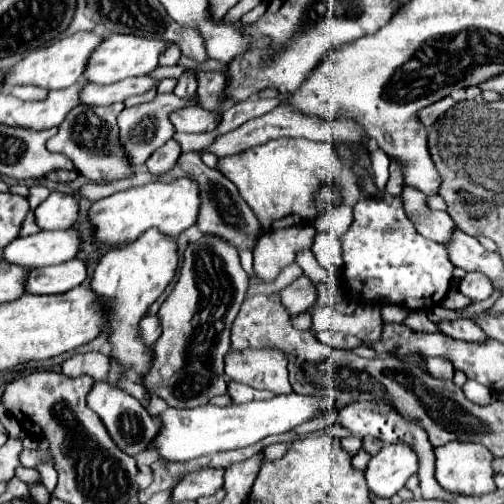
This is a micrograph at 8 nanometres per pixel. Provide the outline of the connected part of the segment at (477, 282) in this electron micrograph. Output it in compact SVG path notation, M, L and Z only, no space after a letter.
M467 273L467 275L461 279L459 291L475 303L475 301L483 301L483 299L487 299L487 297L491 295L493 287L489 287L489 279L485 279L485 275Z

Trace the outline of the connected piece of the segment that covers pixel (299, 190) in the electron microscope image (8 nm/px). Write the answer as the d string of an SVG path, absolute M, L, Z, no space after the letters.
M275 139L263 145L257 145L239 155L219 159L221 173L231 179L241 197L253 209L263 229L281 229L289 225L297 225L305 219L315 219L317 209L309 199L313 199L313 191L321 187L321 179L333 179L341 191L345 191L343 203L355 205L361 197L355 185L353 169L341 159L335 147L329 143L309 141L309 139Z

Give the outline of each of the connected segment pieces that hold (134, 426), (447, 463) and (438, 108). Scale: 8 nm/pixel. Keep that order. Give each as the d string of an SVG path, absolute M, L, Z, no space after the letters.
M99 381L93 385L93 389L87 395L87 405L101 417L111 439L127 455L135 457L137 453L145 451L149 445L149 439L153 439L153 435L157 435L157 425L155 425L153 417L147 413L147 409L135 397L121 391L119 387L109 387L107 381Z
M449 441L441 447L435 449L435 457L437 457L437 469L435 469L435 479L439 481L439 485L451 493L459 493L459 495L487 495L493 493L497 487L493 483L493 469L491 469L491 461L493 455L489 455L489 451L485 451L485 447L481 447L479 443L473 441Z
M445 97L445 99L441 99L441 101L437 101L437 103L433 103L433 105L429 105L429 107L425 107L423 111L419 111L419 117L421 117L421 123L425 125L425 127L429 127L429 125L433 125L447 109L451 109L453 105L457 105L457 101L455 99L451 99L451 97Z

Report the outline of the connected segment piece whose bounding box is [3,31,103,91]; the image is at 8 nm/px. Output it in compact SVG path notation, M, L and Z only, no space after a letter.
M75 33L63 39L53 41L51 45L43 45L37 47L33 51L29 51L17 65L13 65L3 79L5 89L13 89L17 85L35 85L35 87L43 87L47 91L55 91L55 89L67 89L71 87L85 71L85 63L93 51L93 47L97 47L97 43L101 43L101 35L95 33Z

